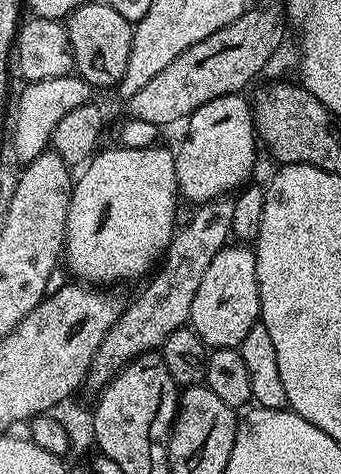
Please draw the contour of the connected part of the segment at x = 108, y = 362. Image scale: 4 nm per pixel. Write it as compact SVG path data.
M233 197L214 198L195 209L198 211L191 216L190 223L183 230L182 227L175 229L174 237L162 255L160 265L145 283L147 286L143 288L142 295L123 309L116 324L112 324L104 340L100 340L100 348L96 348L96 356L92 356L89 385L95 388L106 386L128 363L141 354L157 351L164 340L172 336L172 332L189 323L196 288L200 288L200 280L204 280L204 272L208 272L208 264L212 264L216 252L220 252L231 237L233 207Z

